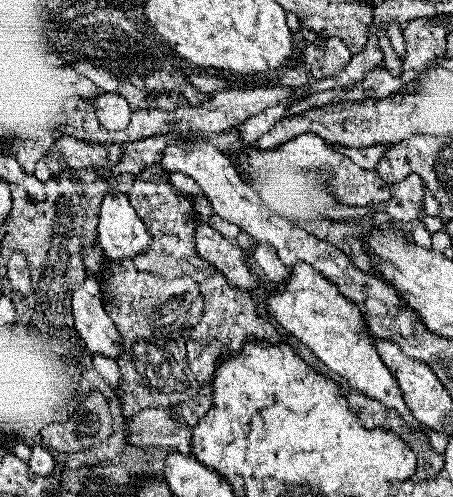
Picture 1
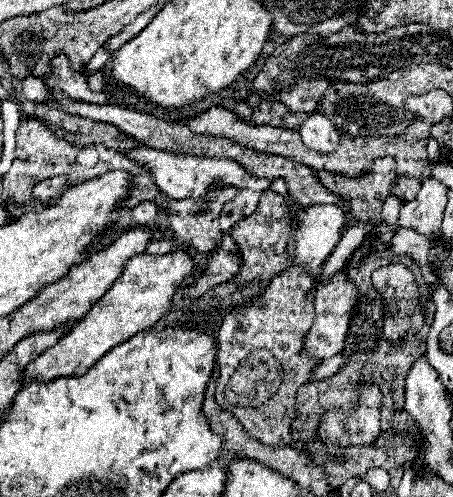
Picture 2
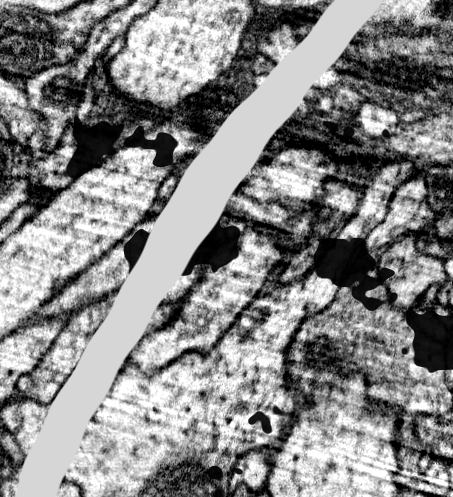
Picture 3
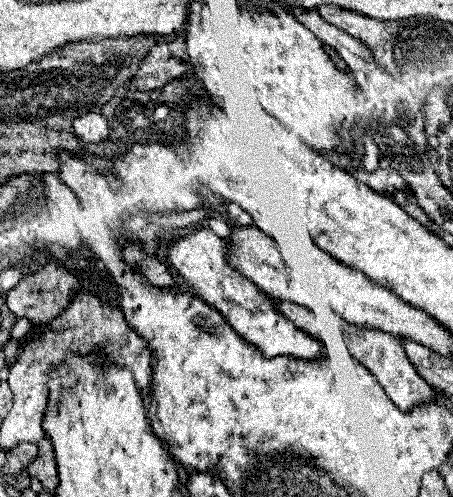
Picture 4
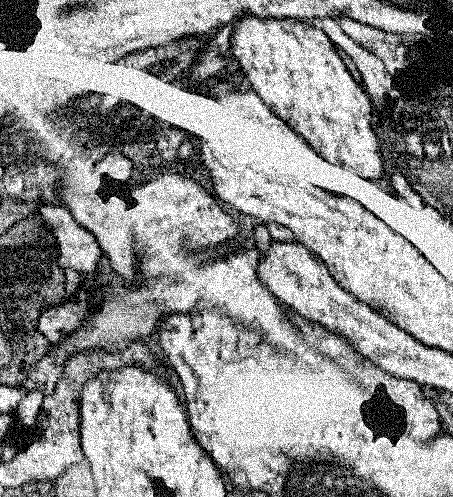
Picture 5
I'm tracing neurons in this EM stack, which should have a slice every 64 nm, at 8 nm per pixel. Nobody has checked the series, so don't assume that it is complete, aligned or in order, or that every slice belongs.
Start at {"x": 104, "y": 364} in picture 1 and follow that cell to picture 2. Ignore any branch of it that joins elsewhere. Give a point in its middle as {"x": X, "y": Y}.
{"x": 331, "y": 367}

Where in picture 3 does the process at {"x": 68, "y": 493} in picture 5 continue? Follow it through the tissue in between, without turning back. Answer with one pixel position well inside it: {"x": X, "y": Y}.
{"x": 410, "y": 449}

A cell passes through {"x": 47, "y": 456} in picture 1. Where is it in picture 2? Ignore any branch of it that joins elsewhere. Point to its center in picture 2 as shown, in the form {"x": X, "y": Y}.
{"x": 360, "y": 496}

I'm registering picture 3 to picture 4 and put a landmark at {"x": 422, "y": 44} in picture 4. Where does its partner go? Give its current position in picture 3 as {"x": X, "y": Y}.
{"x": 22, "y": 35}

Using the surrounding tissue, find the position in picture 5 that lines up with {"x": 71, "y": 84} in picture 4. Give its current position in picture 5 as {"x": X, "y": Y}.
{"x": 96, "y": 123}

